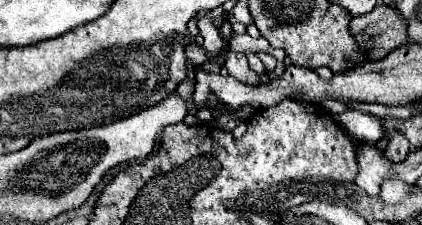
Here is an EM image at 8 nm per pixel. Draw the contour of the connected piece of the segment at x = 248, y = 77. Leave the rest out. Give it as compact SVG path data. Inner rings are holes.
M228 50L224 58L226 58L224 66L228 68L230 76L234 76L236 80L240 80L244 84L252 84L252 86L260 84L260 74L250 68L250 64L248 64L248 60L246 60L246 56L242 52Z

